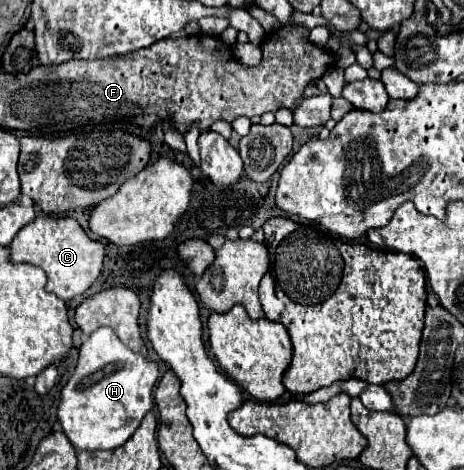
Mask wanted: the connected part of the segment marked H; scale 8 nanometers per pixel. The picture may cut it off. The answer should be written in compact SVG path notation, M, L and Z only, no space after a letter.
M109 327L97 329L93 335L89 335L81 349L79 349L79 361L75 367L75 373L67 381L67 385L61 391L61 403L59 403L59 423L63 425L63 431L71 445L77 451L89 449L115 449L121 447L141 425L141 419L151 411L153 407L153 387L159 379L159 367L155 361L147 361L143 355L133 353L127 349L125 343L113 333Z

